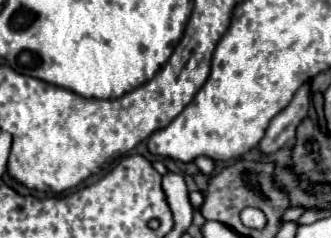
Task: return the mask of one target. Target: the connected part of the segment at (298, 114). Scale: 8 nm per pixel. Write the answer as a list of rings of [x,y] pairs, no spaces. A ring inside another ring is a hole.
[[[304,84],[292,98],[292,102],[278,114],[272,118],[264,138],[260,140],[260,150],[270,154],[276,152],[278,148],[282,148],[284,144],[292,142],[296,136],[296,128],[298,124],[306,118],[308,112],[308,104],[310,104],[310,84]]]

